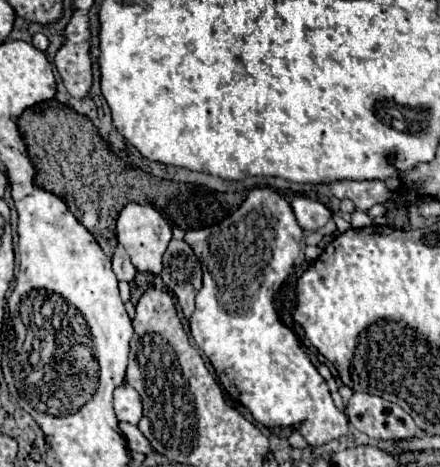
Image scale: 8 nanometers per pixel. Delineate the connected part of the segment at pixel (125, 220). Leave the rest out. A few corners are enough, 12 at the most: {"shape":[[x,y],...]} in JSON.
{"shape":[[128,203],[116,221],[138,271],[162,271],[172,239],[152,205]]}

